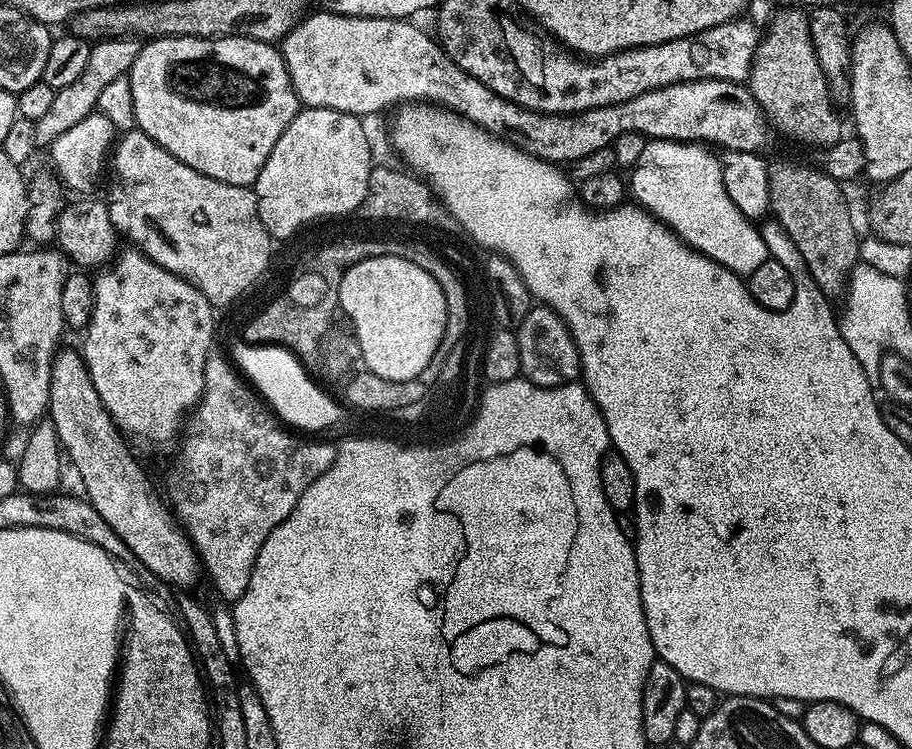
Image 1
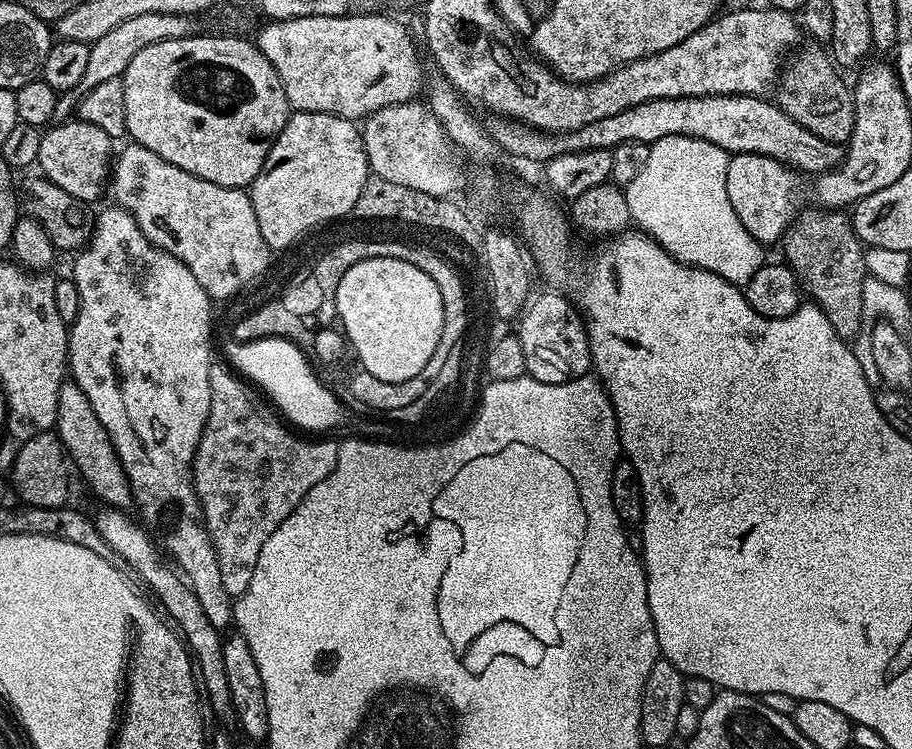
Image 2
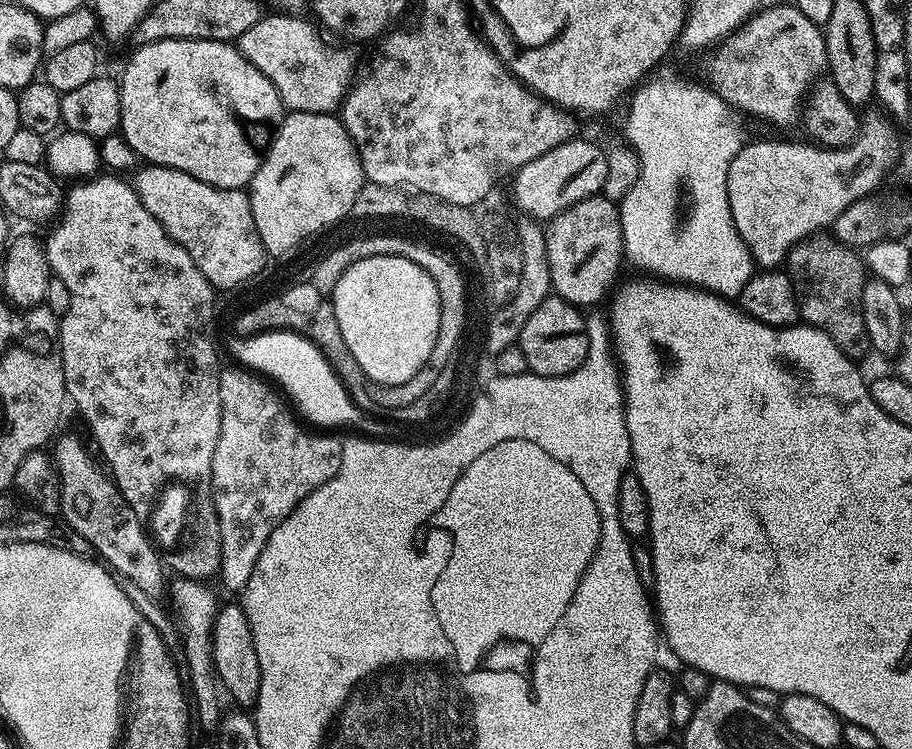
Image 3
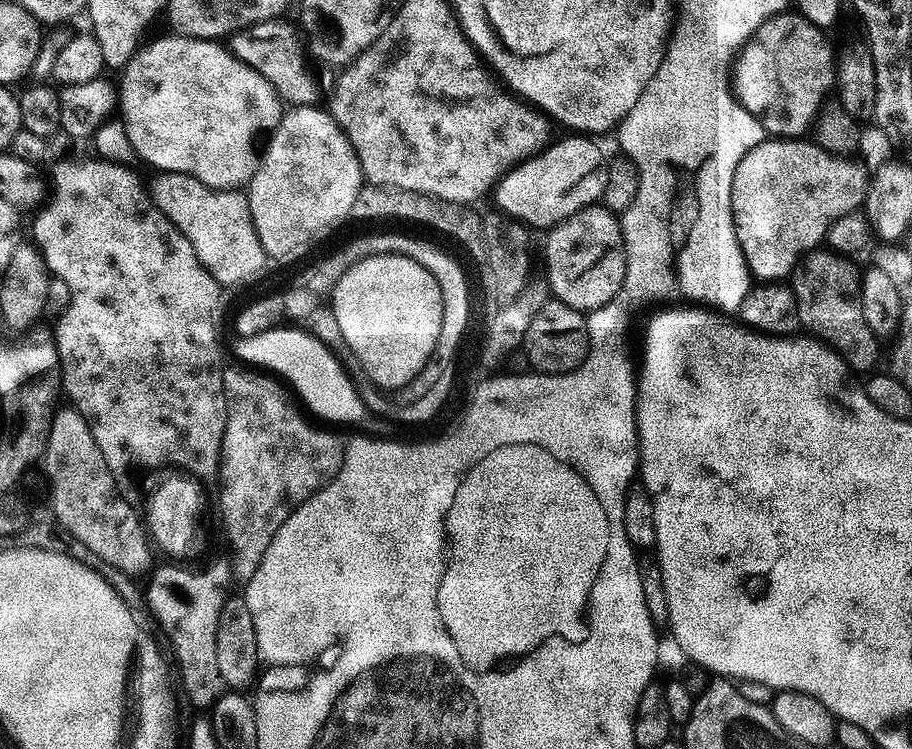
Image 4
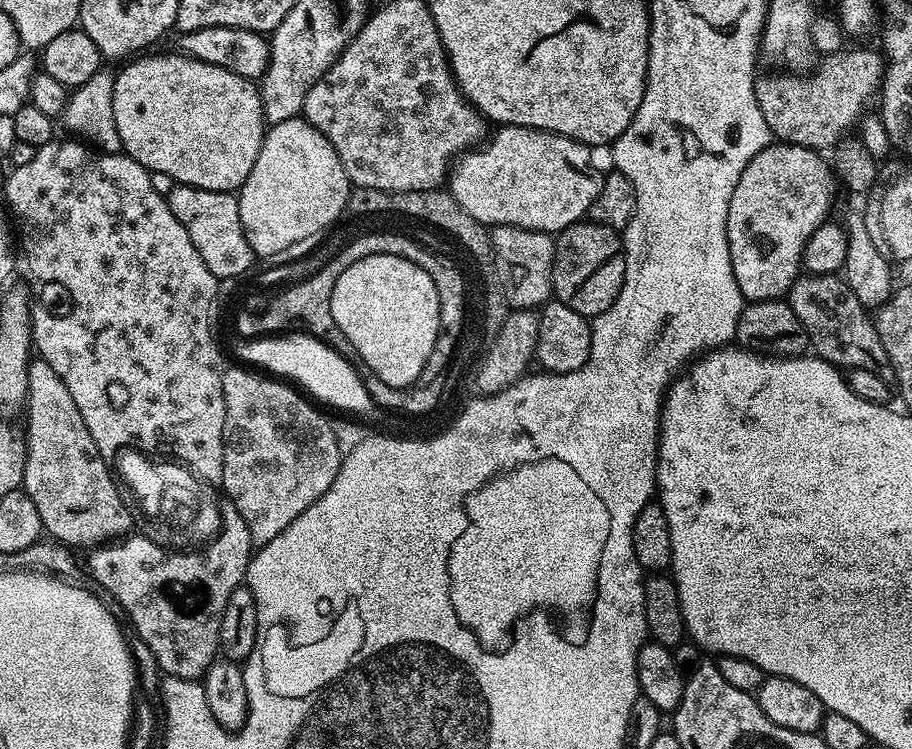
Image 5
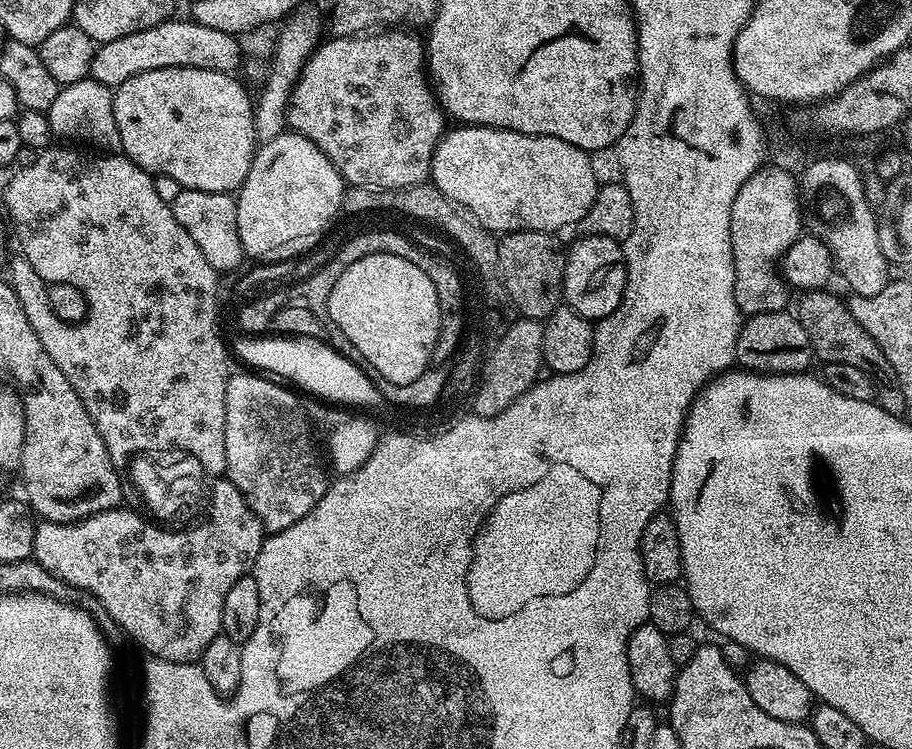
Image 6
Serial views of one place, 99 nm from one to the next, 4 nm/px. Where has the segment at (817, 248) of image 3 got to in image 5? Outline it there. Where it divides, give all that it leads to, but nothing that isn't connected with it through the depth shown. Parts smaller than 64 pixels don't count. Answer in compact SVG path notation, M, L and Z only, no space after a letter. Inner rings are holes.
M801 274L792 283L786 299L808 331L815 355L830 361L841 370L874 370L874 374L885 378L893 375L892 363L886 354L886 346L882 346L875 319L847 280L836 274Z

